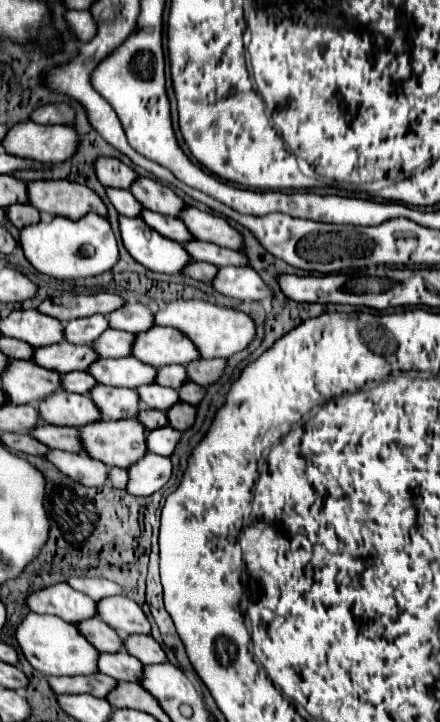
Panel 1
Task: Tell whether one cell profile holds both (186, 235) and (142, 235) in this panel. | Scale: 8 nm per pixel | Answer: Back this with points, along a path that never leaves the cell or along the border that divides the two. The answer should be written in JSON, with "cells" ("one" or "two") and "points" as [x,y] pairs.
{"cells":"two","points":[[142,216],[142,220],[150,228],[156,230],[158,234],[184,245]]}

